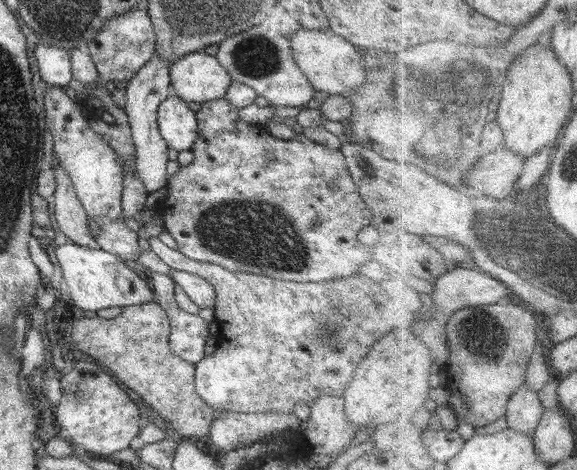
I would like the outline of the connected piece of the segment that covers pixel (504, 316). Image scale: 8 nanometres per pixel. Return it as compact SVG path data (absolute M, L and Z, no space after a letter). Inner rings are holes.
M503 302L461 309L451 317L447 326L452 356L446 371L452 399L446 406L458 412L460 422L484 427L507 417L514 394L527 383L544 316L525 304Z

